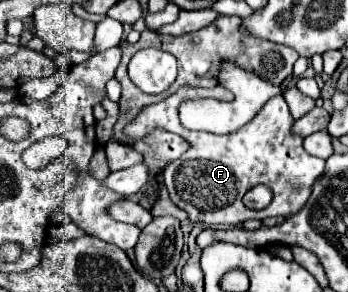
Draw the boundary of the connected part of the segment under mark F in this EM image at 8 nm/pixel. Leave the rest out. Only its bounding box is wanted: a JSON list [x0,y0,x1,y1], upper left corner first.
[123,87,325,225]

